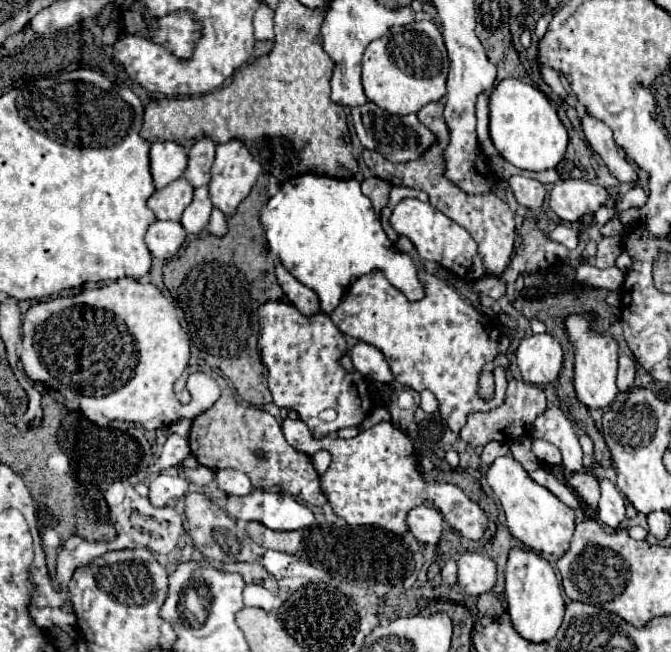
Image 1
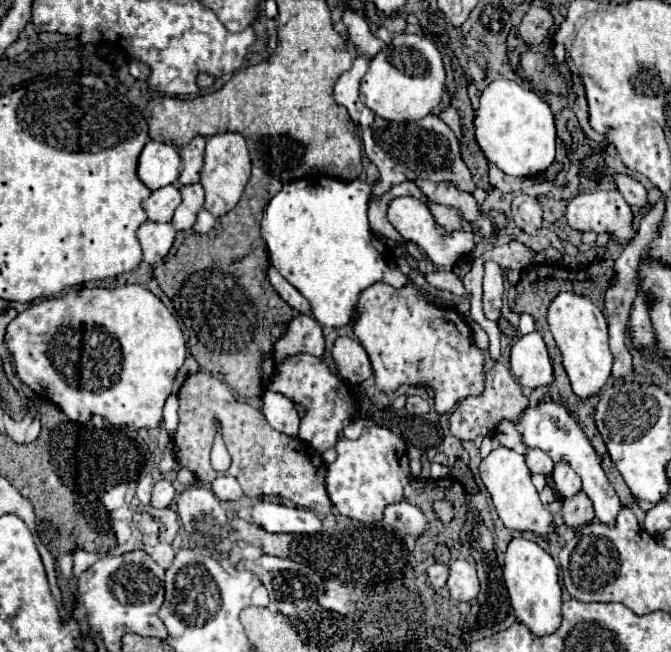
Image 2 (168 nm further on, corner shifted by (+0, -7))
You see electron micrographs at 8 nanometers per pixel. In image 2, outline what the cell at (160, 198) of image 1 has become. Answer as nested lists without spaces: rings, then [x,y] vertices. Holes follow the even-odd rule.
[[[175,184],[155,190],[145,202],[143,210],[151,222],[171,222],[175,208],[181,204],[183,196]]]

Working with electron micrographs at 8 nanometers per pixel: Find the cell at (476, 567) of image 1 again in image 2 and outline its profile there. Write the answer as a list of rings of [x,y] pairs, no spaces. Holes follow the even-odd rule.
[[[453,560],[449,566],[449,580],[447,588],[453,600],[457,602],[471,602],[479,594],[479,578],[475,564],[467,560]]]

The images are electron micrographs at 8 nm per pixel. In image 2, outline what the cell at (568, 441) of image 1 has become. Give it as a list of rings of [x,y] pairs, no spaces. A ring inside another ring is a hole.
[[[557,462],[555,470],[553,470],[553,480],[555,480],[555,488],[561,494],[561,498],[573,496],[575,492],[581,490],[579,474],[567,462]]]

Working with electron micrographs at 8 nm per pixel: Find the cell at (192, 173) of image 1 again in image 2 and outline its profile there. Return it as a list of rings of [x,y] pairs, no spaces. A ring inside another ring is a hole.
[[[197,136],[187,146],[181,148],[181,160],[183,160],[183,172],[179,176],[181,186],[197,184],[203,170],[203,158],[205,158],[205,138]]]

